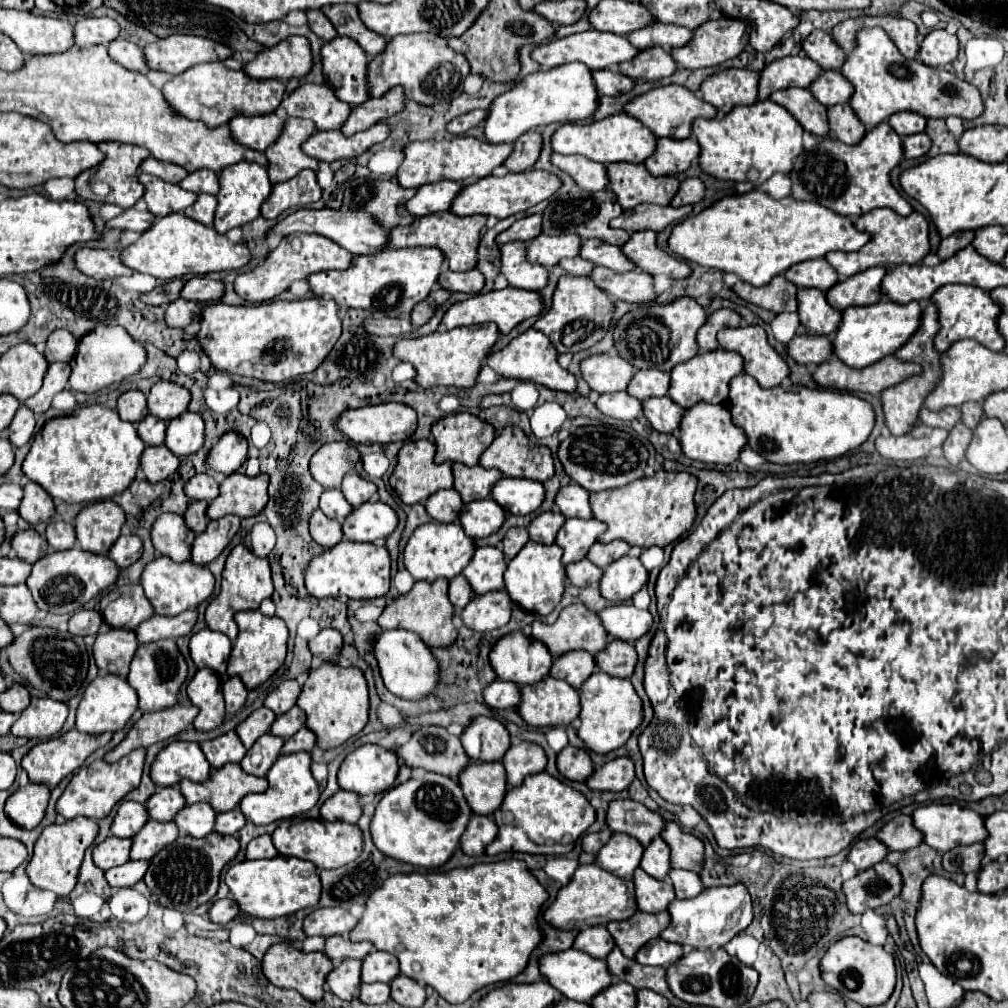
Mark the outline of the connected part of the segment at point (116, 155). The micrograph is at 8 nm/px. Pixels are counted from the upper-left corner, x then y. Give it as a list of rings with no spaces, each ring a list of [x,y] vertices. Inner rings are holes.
[[[101,142],[99,144],[99,150],[105,152],[105,160],[93,168],[93,170],[85,170],[83,174],[79,174],[75,178],[75,192],[83,198],[83,200],[93,200],[93,192],[89,188],[91,184],[91,176],[93,178],[101,178],[105,180],[109,186],[111,186],[111,192],[107,196],[107,202],[109,204],[117,204],[121,208],[131,208],[137,204],[137,200],[143,196],[143,186],[141,182],[137,180],[137,172],[139,172],[139,166],[143,160],[147,160],[151,154],[149,150],[141,148],[141,146],[131,146],[131,144],[121,144],[121,142]]]

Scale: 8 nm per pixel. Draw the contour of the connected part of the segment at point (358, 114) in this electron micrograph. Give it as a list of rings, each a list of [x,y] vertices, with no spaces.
[[[395,86],[381,98],[369,98],[361,106],[353,106],[353,112],[347,118],[347,122],[343,124],[341,132],[345,136],[353,136],[381,120],[387,120],[387,118],[399,114],[403,108],[405,108],[405,94],[403,94],[401,86]]]

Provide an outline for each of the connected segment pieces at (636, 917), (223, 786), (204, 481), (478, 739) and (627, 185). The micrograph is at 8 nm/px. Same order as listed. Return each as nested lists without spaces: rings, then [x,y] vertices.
[[[635,912],[627,920],[609,922],[607,930],[613,936],[617,948],[623,952],[623,956],[635,958],[635,952],[649,940],[657,938],[661,930],[669,926],[669,922],[671,922],[671,916],[667,912],[659,912],[659,914]]]
[[[225,764],[219,770],[213,770],[205,782],[181,780],[181,794],[187,804],[207,802],[215,812],[233,810],[243,796],[265,790],[267,780],[245,774],[239,764]]]
[[[195,474],[187,484],[185,484],[185,494],[191,500],[205,500],[211,502],[219,494],[219,482],[211,474]]]
[[[475,716],[461,734],[461,744],[471,762],[501,760],[511,746],[507,728],[489,716]]]
[[[609,164],[609,188],[617,194],[619,204],[623,210],[633,210],[635,206],[649,202],[659,206],[669,206],[673,194],[679,190],[679,180],[675,176],[655,178],[649,170],[641,166],[625,166],[625,164]]]

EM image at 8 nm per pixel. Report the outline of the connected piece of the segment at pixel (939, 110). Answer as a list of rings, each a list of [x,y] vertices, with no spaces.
[[[867,28],[857,34],[857,48],[847,56],[841,74],[853,84],[855,94],[849,104],[869,130],[903,110],[925,118],[957,116],[961,120],[975,120],[985,110],[983,96],[973,84],[945,72],[943,68],[931,68],[919,60],[905,60],[881,28]]]

